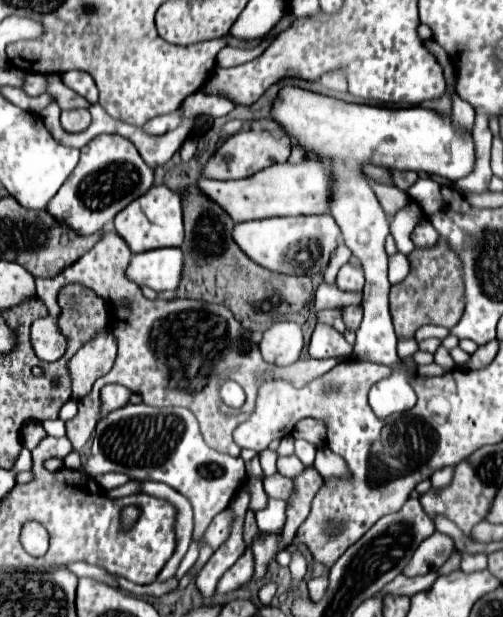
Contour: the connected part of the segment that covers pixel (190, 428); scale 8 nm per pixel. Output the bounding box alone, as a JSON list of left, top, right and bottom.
[78,404,246,534]

